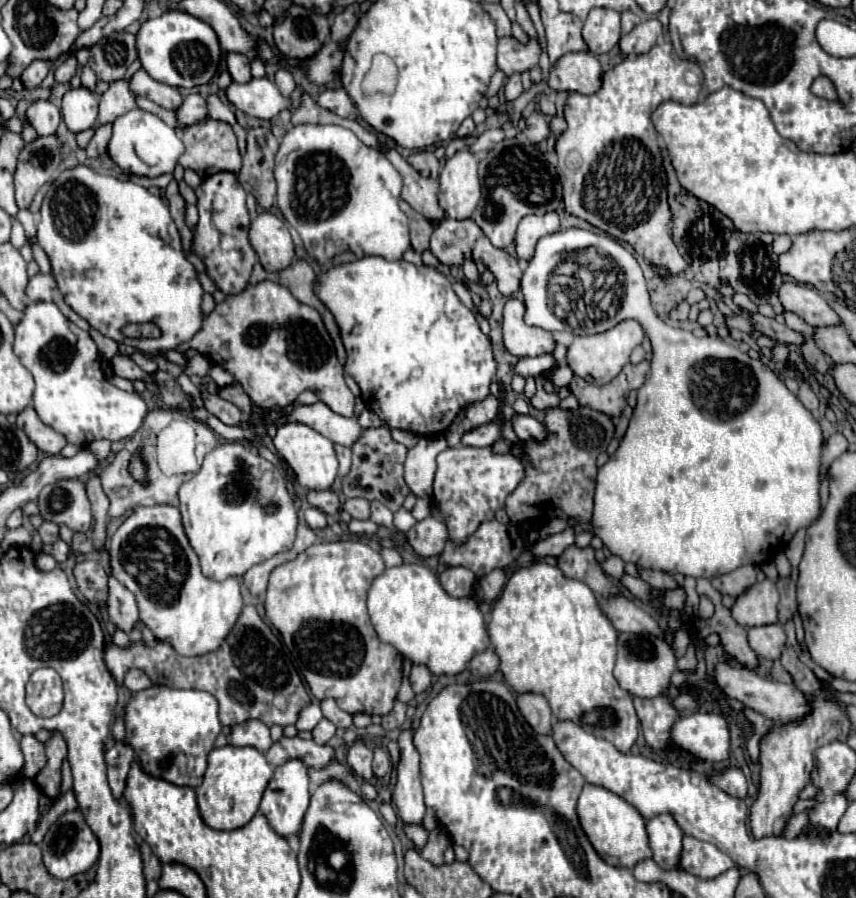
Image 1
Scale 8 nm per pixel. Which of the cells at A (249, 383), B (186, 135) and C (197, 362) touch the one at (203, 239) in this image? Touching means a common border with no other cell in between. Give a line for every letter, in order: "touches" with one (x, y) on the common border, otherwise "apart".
A: touches (240, 292)
B: touches (221, 171)
C: apart

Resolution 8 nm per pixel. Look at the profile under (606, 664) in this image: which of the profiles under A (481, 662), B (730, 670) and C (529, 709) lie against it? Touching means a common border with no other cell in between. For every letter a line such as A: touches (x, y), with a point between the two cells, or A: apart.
A: touches (498, 658)
B: apart
C: touches (544, 697)

